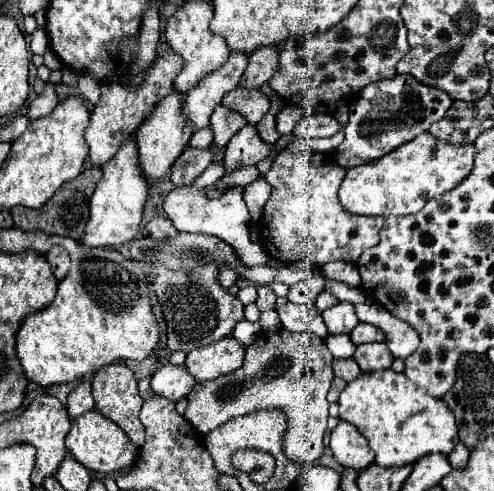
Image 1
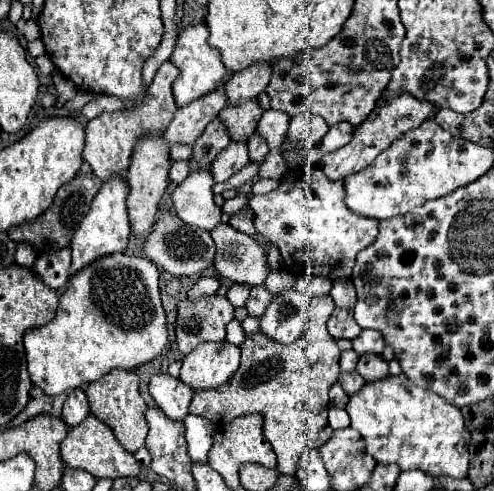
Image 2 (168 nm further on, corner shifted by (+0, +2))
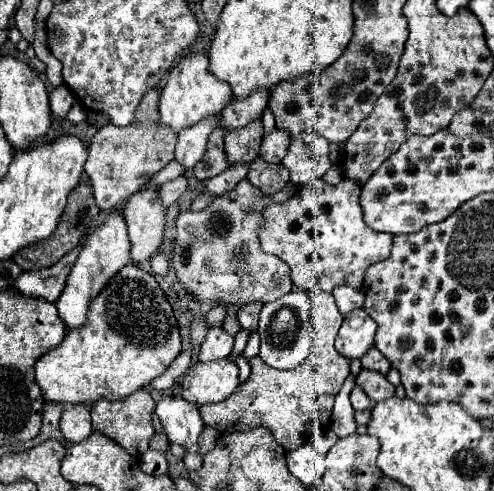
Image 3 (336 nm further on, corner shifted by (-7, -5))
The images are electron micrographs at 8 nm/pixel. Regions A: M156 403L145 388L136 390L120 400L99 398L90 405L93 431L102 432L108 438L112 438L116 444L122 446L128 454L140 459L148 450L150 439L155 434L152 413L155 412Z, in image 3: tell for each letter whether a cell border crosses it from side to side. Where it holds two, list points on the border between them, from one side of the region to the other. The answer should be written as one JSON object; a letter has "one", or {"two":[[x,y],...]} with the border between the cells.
{"A":"one"}

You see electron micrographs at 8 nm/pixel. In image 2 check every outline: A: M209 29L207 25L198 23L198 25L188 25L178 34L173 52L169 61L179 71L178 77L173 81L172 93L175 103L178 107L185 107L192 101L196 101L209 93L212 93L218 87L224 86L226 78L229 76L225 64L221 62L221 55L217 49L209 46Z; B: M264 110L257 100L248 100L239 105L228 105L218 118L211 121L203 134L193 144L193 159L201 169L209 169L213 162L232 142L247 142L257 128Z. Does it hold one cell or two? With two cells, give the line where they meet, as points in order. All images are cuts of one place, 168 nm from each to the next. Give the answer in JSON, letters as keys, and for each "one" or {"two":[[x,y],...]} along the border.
{"A":"one","B":{"two":[[217,118],[224,124],[231,142]]}}

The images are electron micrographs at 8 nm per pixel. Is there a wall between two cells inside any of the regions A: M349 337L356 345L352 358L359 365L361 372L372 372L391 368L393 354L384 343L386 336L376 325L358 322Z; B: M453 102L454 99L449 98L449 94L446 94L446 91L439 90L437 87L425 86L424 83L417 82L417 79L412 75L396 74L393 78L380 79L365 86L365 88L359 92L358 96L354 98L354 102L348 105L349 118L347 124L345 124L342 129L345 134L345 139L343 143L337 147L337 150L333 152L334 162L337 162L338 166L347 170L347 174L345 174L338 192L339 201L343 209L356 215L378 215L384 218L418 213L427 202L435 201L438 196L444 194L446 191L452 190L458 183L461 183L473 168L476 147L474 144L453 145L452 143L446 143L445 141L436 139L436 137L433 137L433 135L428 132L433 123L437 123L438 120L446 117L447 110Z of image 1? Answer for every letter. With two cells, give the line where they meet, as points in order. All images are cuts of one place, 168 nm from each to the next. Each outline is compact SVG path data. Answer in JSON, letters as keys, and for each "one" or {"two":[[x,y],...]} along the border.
{"A":{"two":[[383,342],[363,342],[356,346]]},"B":{"two":[[427,132],[422,132],[415,138],[373,161],[352,166],[347,170]]}}

